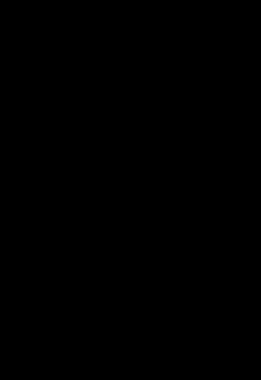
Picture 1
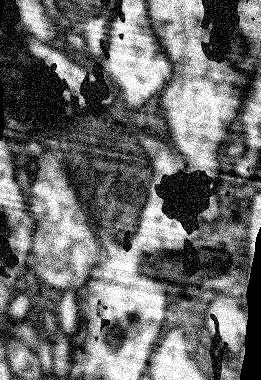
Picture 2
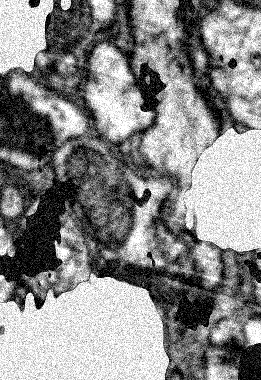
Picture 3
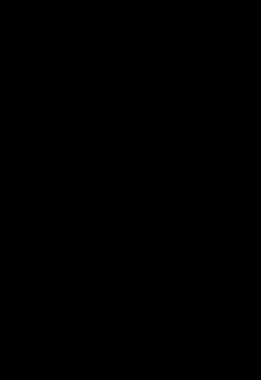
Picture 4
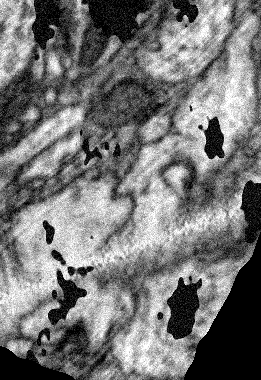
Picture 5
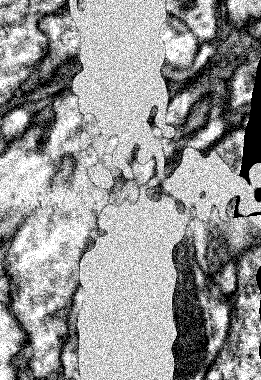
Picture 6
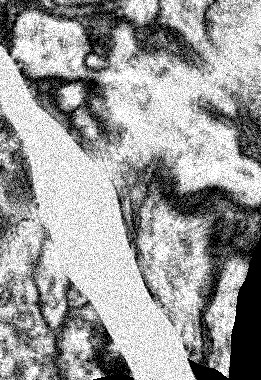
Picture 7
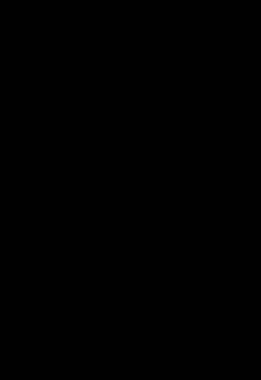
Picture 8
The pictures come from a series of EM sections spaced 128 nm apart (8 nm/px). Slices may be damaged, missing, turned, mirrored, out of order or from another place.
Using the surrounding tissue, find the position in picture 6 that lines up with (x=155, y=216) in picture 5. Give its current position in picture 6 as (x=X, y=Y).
(x=41, y=128)

